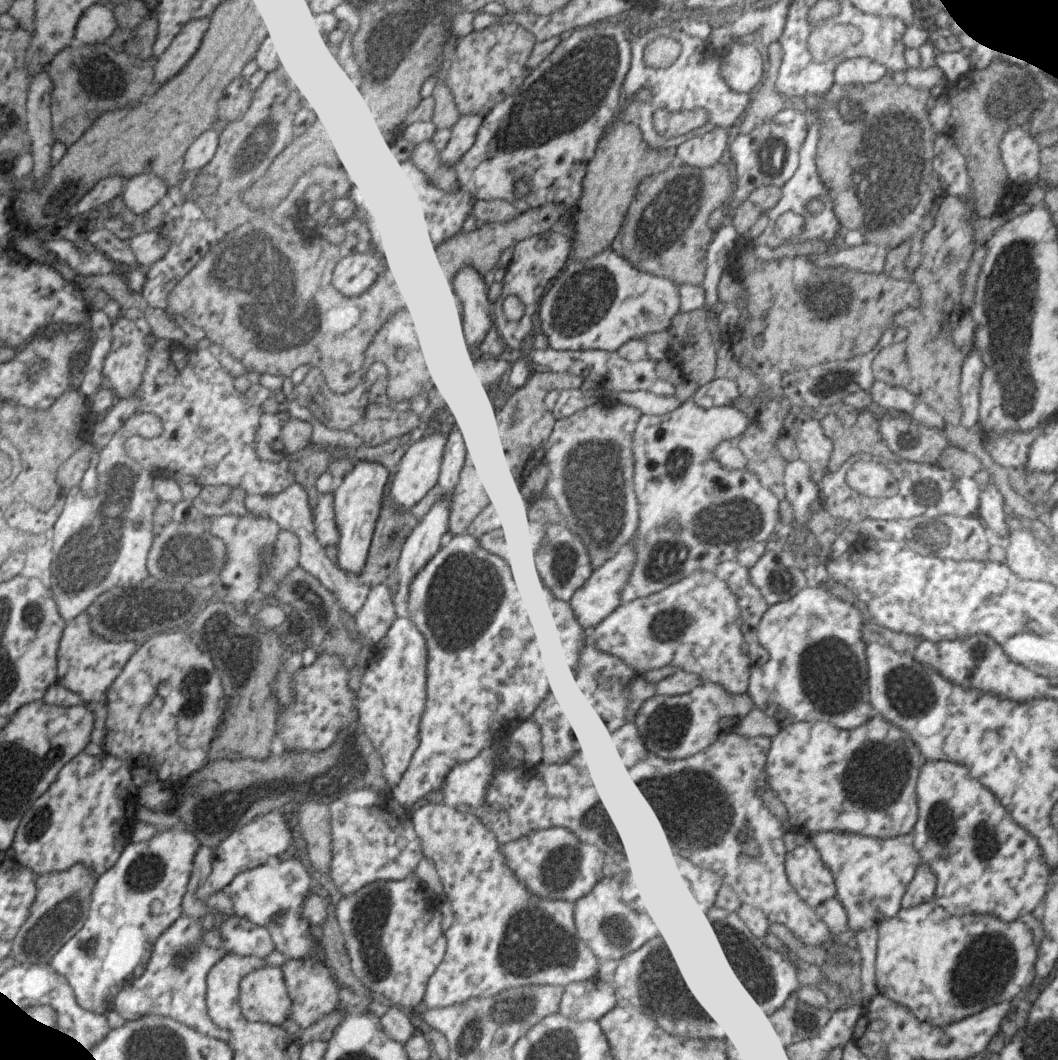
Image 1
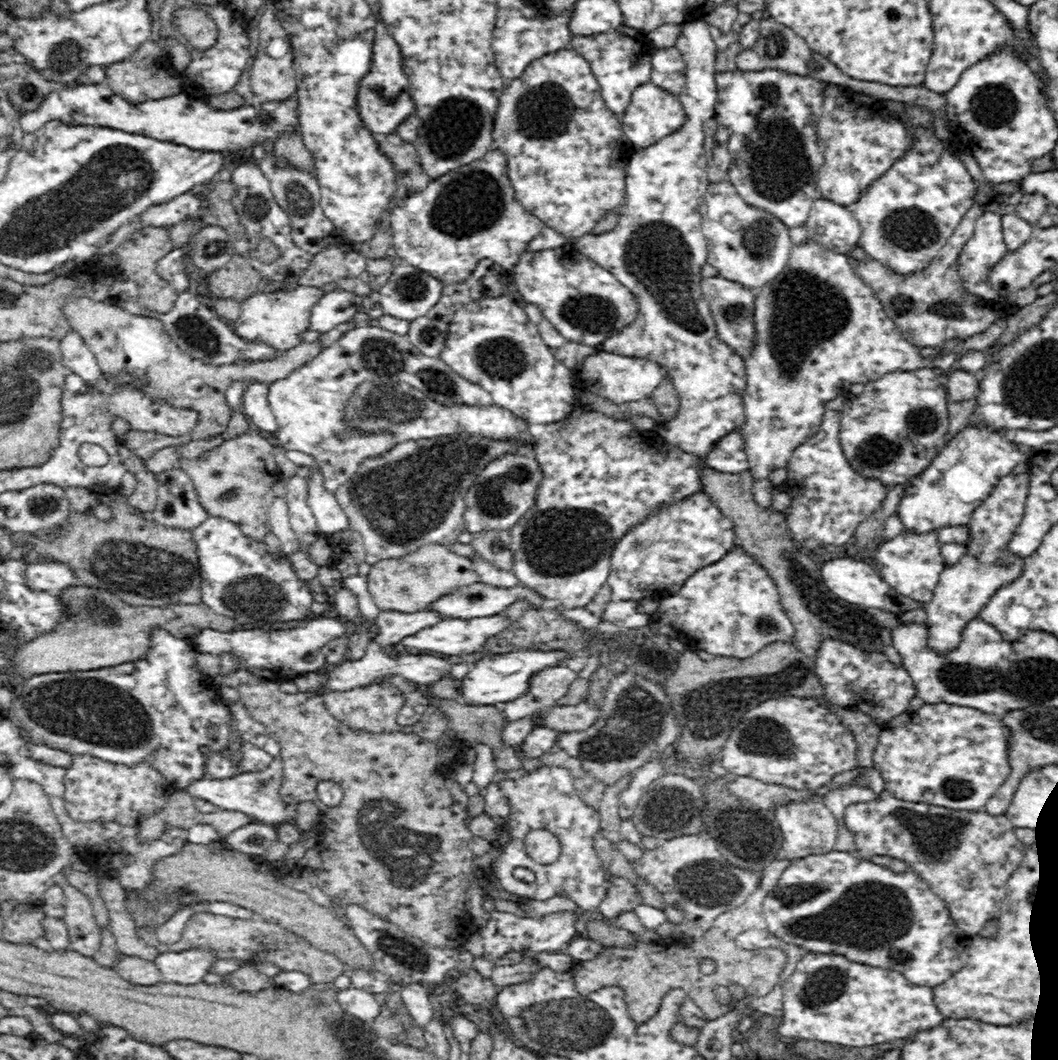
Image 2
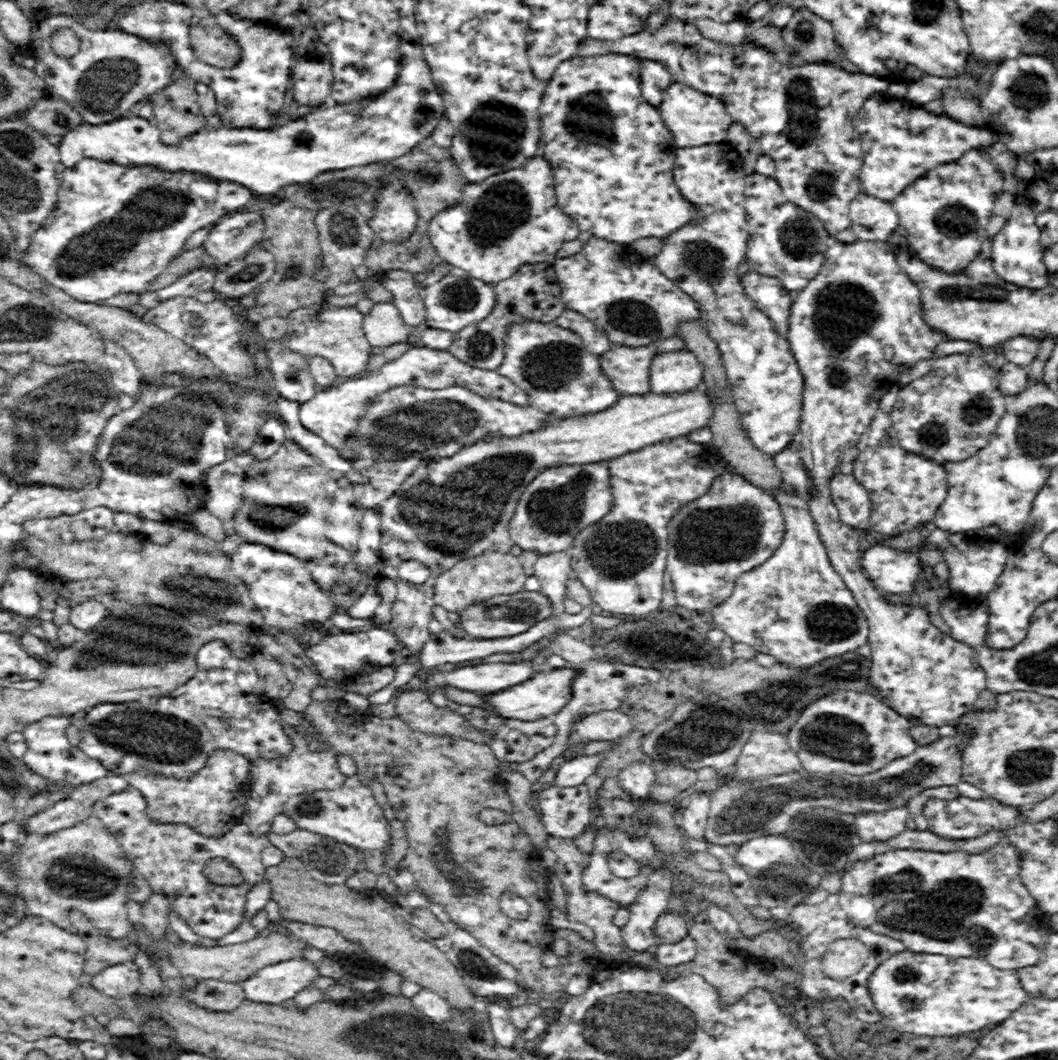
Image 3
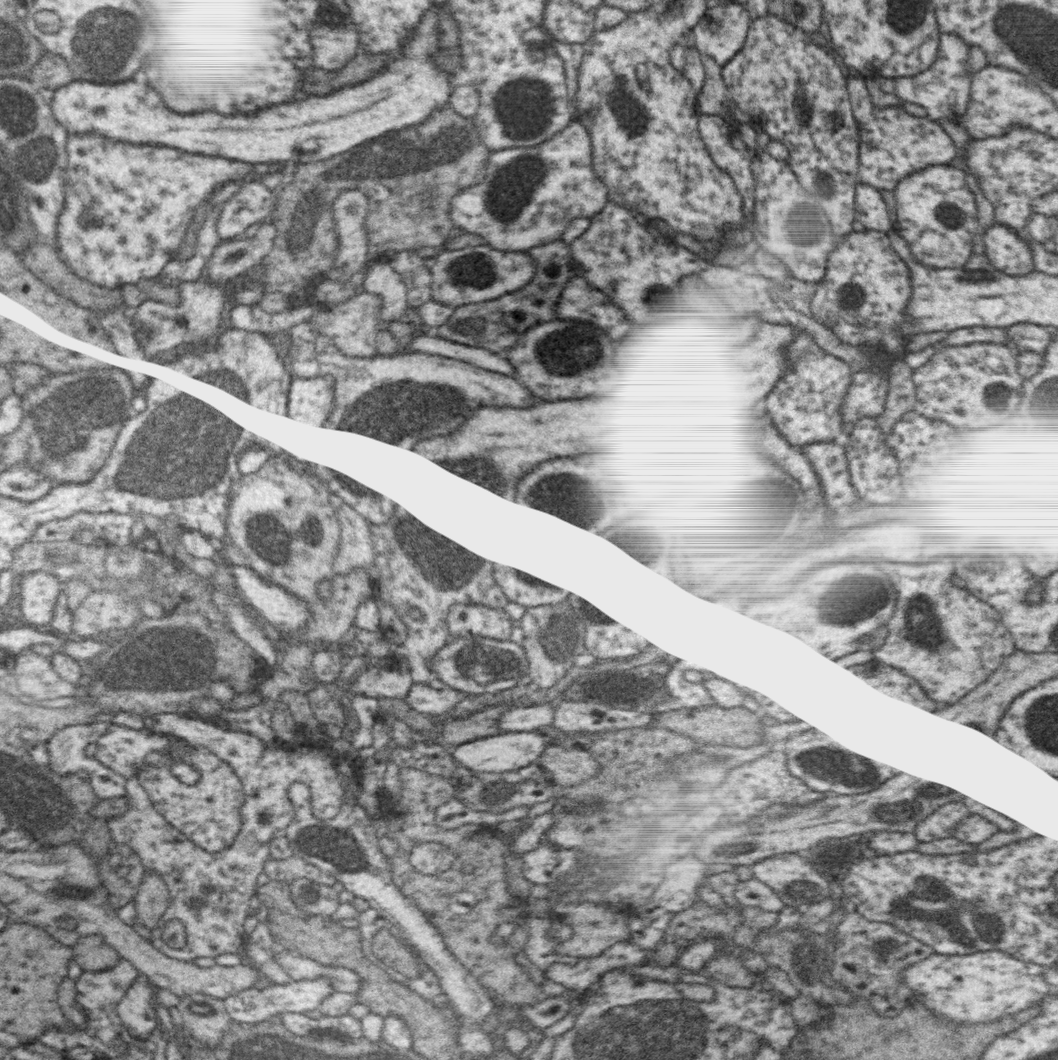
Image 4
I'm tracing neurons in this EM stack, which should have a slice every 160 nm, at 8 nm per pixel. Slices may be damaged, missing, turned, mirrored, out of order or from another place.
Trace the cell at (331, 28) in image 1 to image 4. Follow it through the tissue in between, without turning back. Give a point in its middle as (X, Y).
(251, 1006)

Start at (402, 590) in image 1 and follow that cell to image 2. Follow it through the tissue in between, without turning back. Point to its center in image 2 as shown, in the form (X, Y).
(480, 600)

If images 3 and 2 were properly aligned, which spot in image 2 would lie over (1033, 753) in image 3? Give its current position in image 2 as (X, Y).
(968, 768)

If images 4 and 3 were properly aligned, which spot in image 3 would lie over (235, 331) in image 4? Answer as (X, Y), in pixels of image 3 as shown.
(235, 344)

